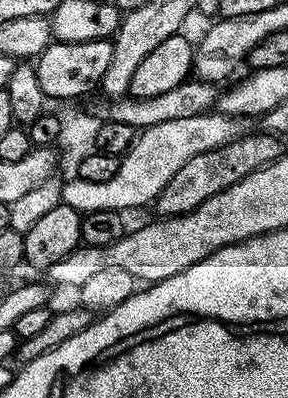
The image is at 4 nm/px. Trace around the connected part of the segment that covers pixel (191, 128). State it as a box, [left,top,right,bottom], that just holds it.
[62,111,248,214]

